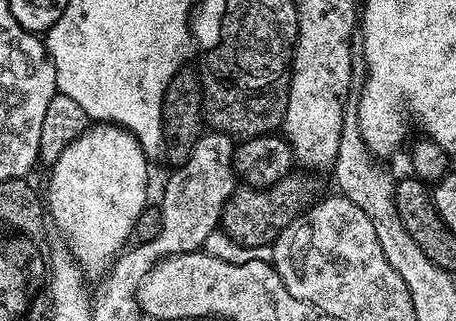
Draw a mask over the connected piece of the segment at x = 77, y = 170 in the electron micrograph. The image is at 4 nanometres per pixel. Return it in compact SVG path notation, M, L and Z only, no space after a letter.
M95 122L87 126L86 132L76 137L76 141L72 141L72 145L68 145L68 149L64 149L64 153L60 153L60 157L49 168L50 188L44 191L48 215L53 226L54 223L58 226L59 233L63 235L59 236L83 272L104 270L106 262L108 267L131 242L136 217L140 217L140 213L148 206L146 162L148 156L139 147L138 139L132 131L116 123Z

